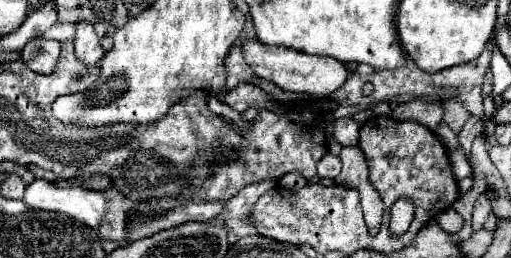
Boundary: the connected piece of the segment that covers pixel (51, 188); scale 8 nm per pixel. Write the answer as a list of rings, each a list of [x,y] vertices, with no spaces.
[[[34,179],[26,185],[22,201],[34,209],[66,213],[80,219],[88,227],[98,227],[108,207],[100,191],[90,191],[84,187],[58,187],[46,179]]]

